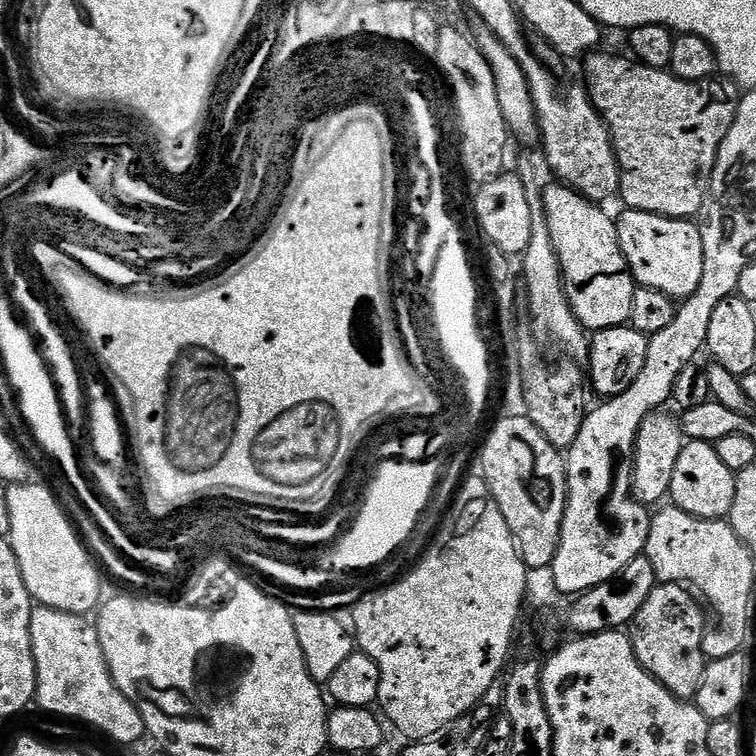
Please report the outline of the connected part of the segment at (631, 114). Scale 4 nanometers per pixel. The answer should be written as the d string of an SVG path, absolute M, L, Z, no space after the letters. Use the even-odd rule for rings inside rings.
M597 50L582 60L583 83L597 114L604 119L612 135L612 148L620 167L619 199L624 199L625 209L633 208L675 220L699 217L708 196L708 184L712 181L712 167L716 165L722 138L726 138L736 117L742 89L730 78L686 82L673 72L651 68L625 56L607 56L604 50Z

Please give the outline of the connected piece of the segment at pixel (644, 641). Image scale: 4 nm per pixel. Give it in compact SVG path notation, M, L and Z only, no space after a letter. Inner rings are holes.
M657 583L630 625L632 649L641 666L670 694L689 702L695 701L706 663L705 609L695 599L697 597L683 584Z

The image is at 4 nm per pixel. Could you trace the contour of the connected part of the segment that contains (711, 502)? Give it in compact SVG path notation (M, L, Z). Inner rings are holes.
M688 440L682 454L678 454L678 463L674 465L668 496L675 507L694 518L723 520L730 514L730 506L734 506L735 485L736 473L730 470L730 466L723 465L715 444Z

